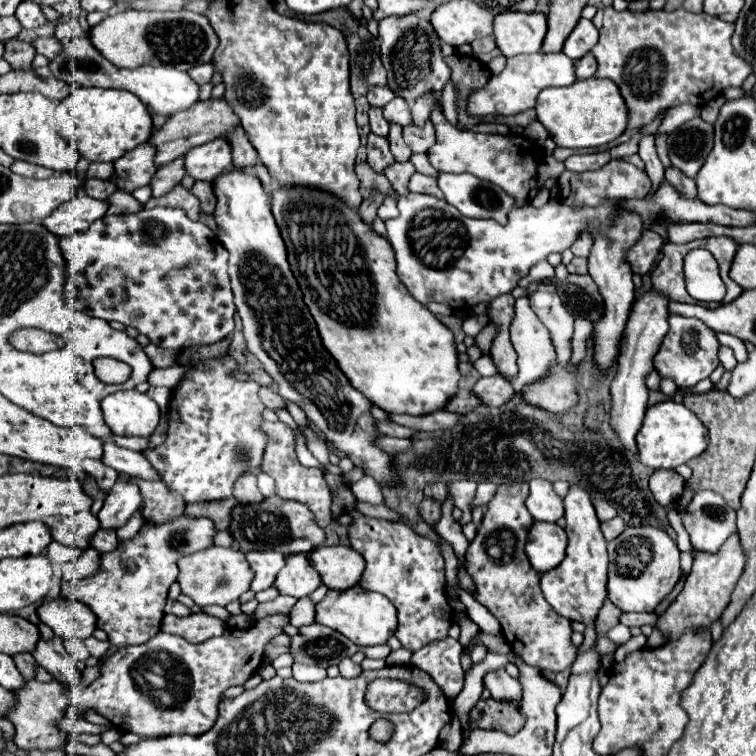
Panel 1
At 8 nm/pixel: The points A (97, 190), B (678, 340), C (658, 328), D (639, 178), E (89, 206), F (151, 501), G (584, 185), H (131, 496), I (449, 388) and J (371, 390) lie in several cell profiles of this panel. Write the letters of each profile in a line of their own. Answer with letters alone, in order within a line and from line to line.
A
B
C
D G
E
F
H
I J

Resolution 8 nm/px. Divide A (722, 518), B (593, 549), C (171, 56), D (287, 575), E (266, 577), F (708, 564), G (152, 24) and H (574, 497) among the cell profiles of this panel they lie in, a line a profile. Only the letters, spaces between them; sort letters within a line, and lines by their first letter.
A
B H
C G
D
E
F

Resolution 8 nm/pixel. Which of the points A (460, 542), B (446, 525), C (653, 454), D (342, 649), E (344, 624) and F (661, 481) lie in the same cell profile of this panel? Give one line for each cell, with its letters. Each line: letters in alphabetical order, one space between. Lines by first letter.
A B
C
D
E
F

